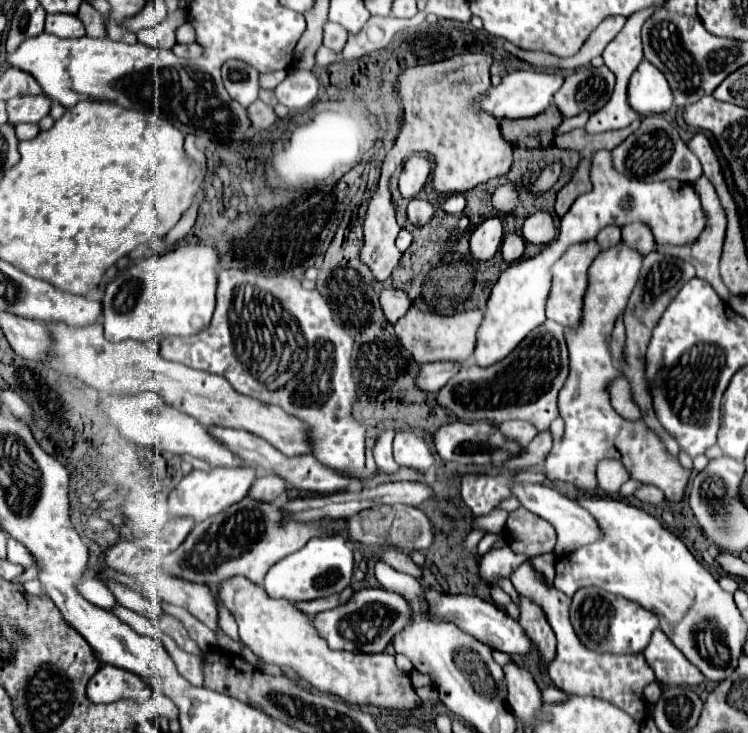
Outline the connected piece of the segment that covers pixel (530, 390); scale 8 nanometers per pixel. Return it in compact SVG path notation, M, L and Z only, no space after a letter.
M545 321L541 327L529 333L505 359L489 367L479 367L475 363L463 365L461 371L455 377L451 377L449 383L439 391L437 401L465 421L489 421L501 425L503 421L509 419L523 419L531 421L539 431L545 431L551 425L551 421L559 415L557 395L565 385L567 375L569 375L569 355L565 345L565 329L555 321Z

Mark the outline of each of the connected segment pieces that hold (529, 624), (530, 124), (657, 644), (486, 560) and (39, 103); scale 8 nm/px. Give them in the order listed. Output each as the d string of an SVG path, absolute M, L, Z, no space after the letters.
M519 595L519 623L533 641L533 645L543 655L545 663L551 663L555 657L555 635L549 627L549 621L545 619L545 613L537 603L533 603L529 597Z
M551 105L541 115L529 119L503 119L501 133L513 145L519 147L553 147L555 145L555 129L561 125L563 115Z
M661 629L653 631L643 655L663 687L699 685L705 679L703 673L685 659L685 655L667 639Z
M505 545L501 549L491 549L481 557L481 565L479 565L481 579L489 585L493 581L493 577L497 577L497 575L509 577L509 573L515 571L527 559L529 559L527 555L513 553L509 545Z
M29 95L7 101L7 113L11 123L39 123L45 115L49 115L53 99L45 99L45 95Z

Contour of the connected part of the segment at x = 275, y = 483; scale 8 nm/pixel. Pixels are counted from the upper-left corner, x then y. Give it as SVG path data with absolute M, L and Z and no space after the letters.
M265 475L261 479L257 479L249 491L251 497L259 499L259 501L275 501L279 495L283 495L287 491L287 483L283 483L281 477L277 475Z

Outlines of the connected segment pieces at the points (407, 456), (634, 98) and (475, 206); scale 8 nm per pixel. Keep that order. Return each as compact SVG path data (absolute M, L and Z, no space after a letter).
M401 429L393 441L393 457L399 465L413 467L421 473L429 473L435 463L435 457L421 435L415 435L411 429Z
M645 59L631 75L629 105L643 115L665 113L673 107L673 91L665 75Z
M497 177L497 179L491 179L487 183L481 183L477 187L473 187L471 191L465 191L465 199L467 199L467 207L465 207L465 215L471 217L471 219L483 219L483 217L489 217L493 213L493 193L499 185L505 185L509 183L507 177Z

